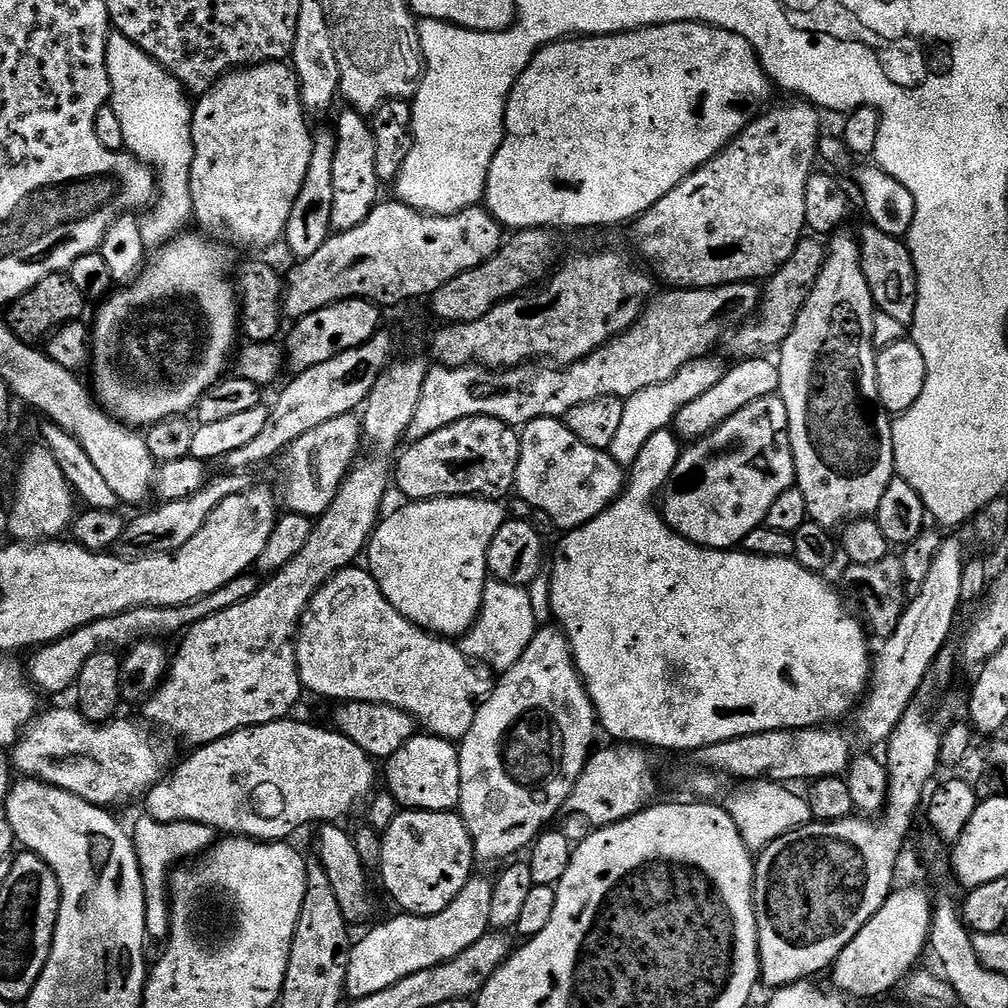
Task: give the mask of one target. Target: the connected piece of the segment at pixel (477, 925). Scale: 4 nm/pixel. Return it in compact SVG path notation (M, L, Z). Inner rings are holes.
M476 874L461 890L458 898L454 898L454 902L450 902L450 906L446 906L446 910L436 916L396 914L400 916L374 925L361 940L359 937L353 943L350 962L346 966L344 991L347 999L370 998L370 994L378 994L394 986L394 982L402 982L402 978L418 974L418 970L430 970L430 966L450 962L458 958L462 950L470 950L470 946L474 946L474 942L478 942L478 938L482 938L492 928L492 886L491 879Z

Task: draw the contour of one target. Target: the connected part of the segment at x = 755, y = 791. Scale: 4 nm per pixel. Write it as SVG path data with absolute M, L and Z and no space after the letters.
M767 778L757 780L755 782L745 783L744 788L740 788L737 792L732 792L726 801L726 807L730 818L734 822L734 826L738 826L738 834L742 834L742 838L746 842L750 850L762 850L770 842L774 842L778 838L782 838L786 833L792 832L796 828L800 828L803 824L813 823L812 805L807 799L804 800L796 792L791 792L791 787L785 786L780 782L773 782Z

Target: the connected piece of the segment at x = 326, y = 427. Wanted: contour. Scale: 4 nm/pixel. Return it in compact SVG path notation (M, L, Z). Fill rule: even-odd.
M356 412L350 414L342 414L338 418L330 418L330 422L322 422L322 426L314 426L314 430L306 430L306 434L302 434L302 438L295 440L292 445L286 450L284 460L284 496L282 492L282 500L288 503L286 506L288 512L297 512L300 516L306 516L309 518L319 518L319 516L327 510L330 506L330 502L334 502L334 498L338 494L338 490L342 486L342 482L348 477L348 472L356 463L358 457L362 452L362 420Z

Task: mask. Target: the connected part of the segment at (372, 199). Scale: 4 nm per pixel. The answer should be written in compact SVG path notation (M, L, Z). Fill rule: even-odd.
M347 110L336 120L336 154L334 156L334 210L332 226L345 232L362 222L376 209L382 185L376 173L376 134L367 119L355 110Z

